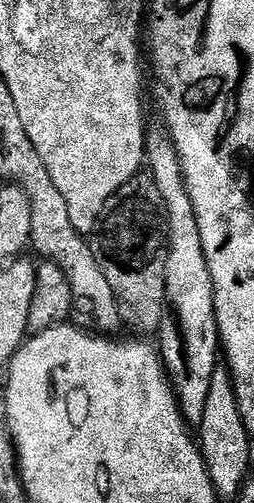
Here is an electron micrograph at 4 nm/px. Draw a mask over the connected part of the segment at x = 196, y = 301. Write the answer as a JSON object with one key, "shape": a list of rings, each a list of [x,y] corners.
{"shape":[[[148,128],[145,133],[145,169],[157,183],[157,191],[161,191],[167,212],[165,291],[169,315],[164,316],[159,325],[157,348],[163,358],[163,370],[171,381],[171,389],[179,400],[179,410],[183,412],[188,426],[198,427],[205,411],[205,398],[209,395],[209,382],[213,379],[213,371],[221,363],[213,275],[209,275],[205,247],[201,247],[201,231],[197,228],[197,215],[193,215],[193,199],[189,199],[177,147],[166,128],[158,128]]]}

